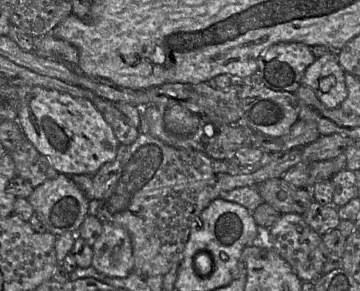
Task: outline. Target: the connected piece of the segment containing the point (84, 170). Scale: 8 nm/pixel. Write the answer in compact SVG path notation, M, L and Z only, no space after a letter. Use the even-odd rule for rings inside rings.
M19 86L16 92L17 123L25 138L48 159L58 173L92 176L105 163L115 159L120 142L102 113L88 99L39 86Z

